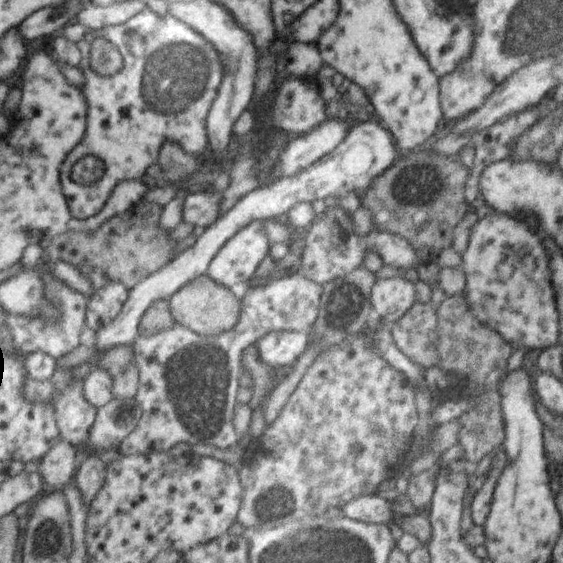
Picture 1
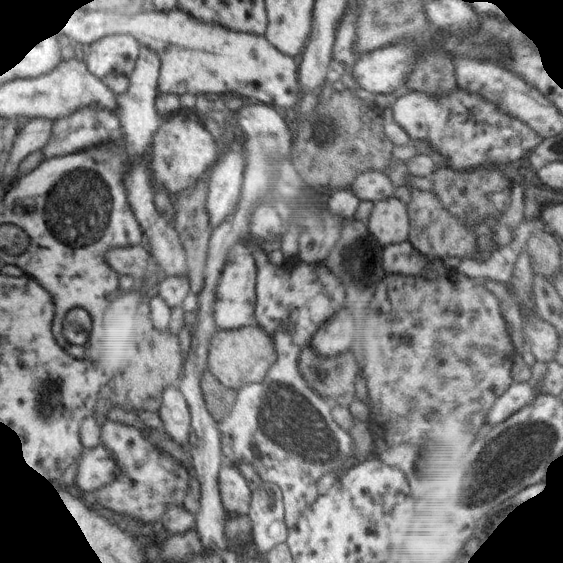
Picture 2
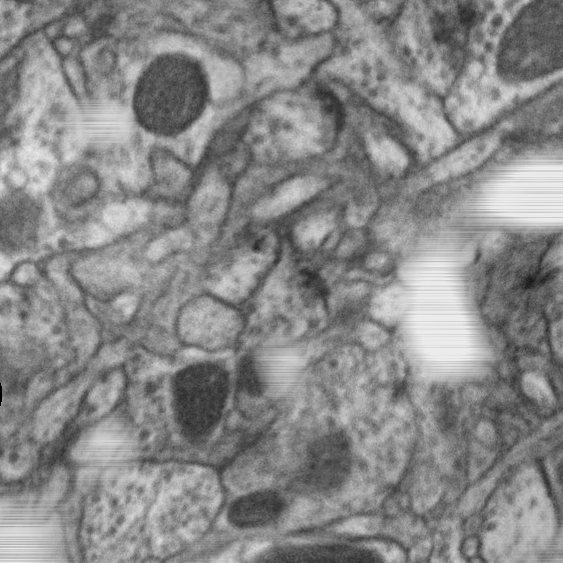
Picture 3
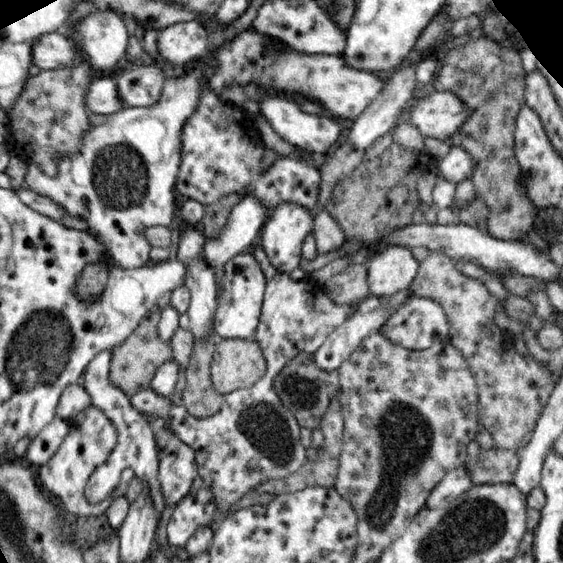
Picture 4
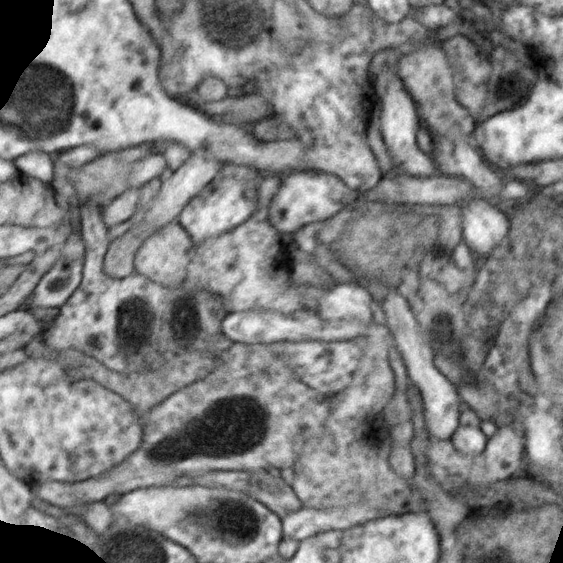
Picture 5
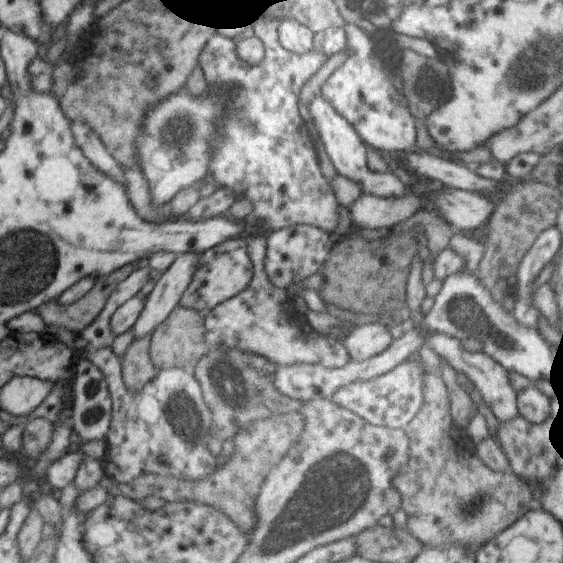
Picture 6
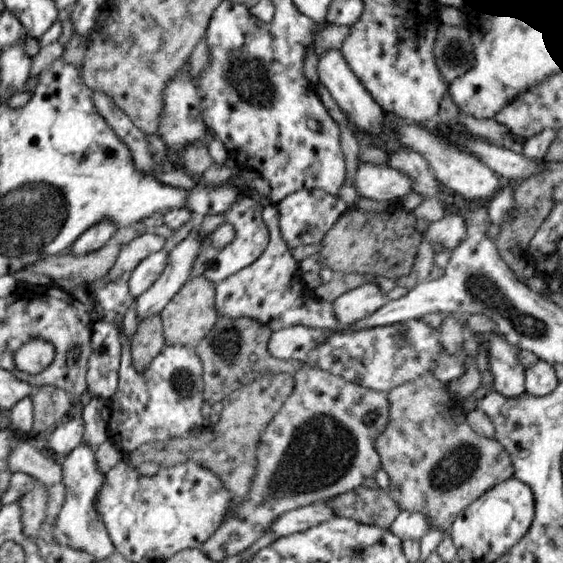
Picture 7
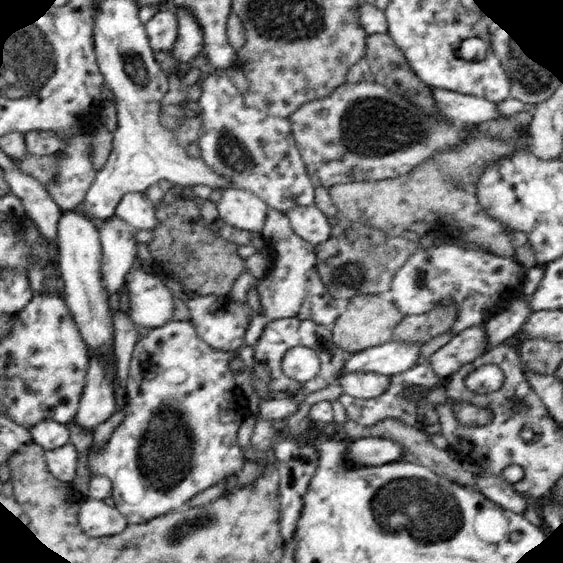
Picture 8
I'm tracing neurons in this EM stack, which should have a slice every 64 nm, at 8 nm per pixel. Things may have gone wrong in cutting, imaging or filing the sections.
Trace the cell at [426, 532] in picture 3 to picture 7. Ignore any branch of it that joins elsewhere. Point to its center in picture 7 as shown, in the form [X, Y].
[376, 507]

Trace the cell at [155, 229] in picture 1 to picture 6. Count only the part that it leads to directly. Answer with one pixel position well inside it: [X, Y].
[78, 316]

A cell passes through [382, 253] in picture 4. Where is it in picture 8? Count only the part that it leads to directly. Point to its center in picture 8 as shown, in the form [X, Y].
[242, 210]

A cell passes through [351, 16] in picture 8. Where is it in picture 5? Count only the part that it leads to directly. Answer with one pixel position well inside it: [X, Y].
[340, 467]

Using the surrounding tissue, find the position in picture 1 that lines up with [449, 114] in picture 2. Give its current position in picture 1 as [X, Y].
[509, 258]

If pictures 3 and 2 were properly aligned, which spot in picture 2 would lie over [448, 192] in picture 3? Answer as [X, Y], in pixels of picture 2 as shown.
[327, 109]

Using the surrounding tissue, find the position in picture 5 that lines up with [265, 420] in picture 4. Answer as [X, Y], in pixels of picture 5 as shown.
[141, 319]

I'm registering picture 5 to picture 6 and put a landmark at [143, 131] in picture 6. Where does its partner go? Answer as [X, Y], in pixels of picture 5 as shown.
[197, 5]

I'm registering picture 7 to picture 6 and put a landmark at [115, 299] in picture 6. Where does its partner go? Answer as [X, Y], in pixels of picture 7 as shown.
[129, 259]

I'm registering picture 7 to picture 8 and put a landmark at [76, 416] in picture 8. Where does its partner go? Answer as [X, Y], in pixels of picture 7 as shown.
[336, 42]

